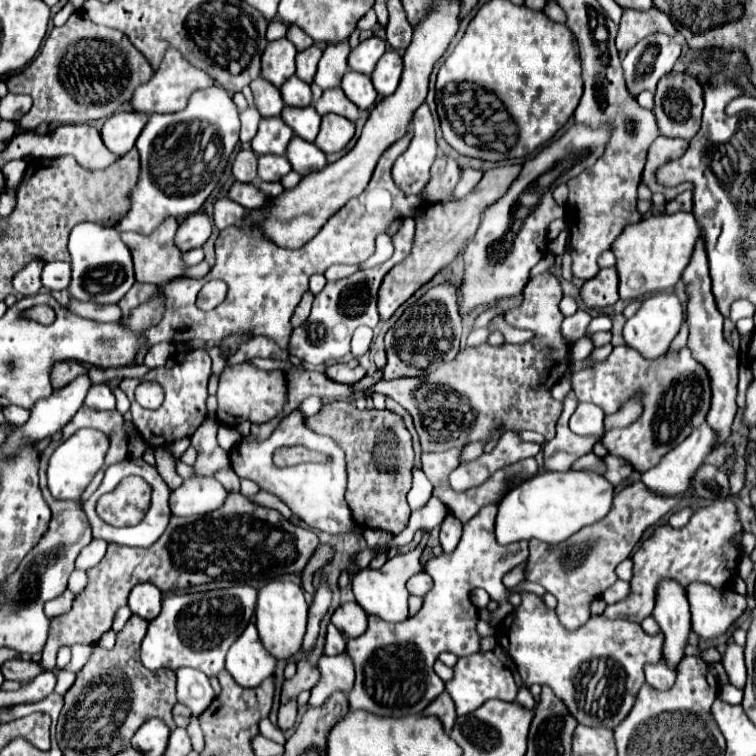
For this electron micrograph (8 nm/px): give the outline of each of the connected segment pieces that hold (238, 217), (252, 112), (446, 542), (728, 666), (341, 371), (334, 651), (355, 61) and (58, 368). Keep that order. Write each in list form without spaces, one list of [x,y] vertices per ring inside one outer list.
[[[223,197],[219,201],[215,201],[215,209],[213,209],[213,223],[215,227],[221,231],[221,229],[227,229],[231,225],[237,225],[243,221],[243,217],[247,215],[247,209],[241,207],[239,203],[231,201],[229,197]]]
[[[255,107],[251,109],[245,109],[241,113],[241,141],[243,143],[249,143],[253,137],[255,137],[255,131],[257,131],[257,125],[259,125],[259,111]]]
[[[449,511],[447,517],[443,519],[441,531],[439,531],[439,541],[441,541],[443,551],[445,551],[445,553],[451,553],[451,551],[457,547],[459,539],[461,539],[461,521],[455,519],[455,517],[451,515],[451,511]]]
[[[735,643],[727,647],[723,655],[723,667],[729,675],[729,681],[733,687],[743,689],[745,687],[745,661],[743,661],[743,647],[737,647]]]
[[[333,363],[327,367],[327,375],[333,379],[333,381],[339,381],[339,383],[357,383],[365,377],[365,369],[363,367],[349,367],[347,363]]]
[[[329,625],[327,627],[327,639],[325,639],[323,653],[325,655],[339,655],[339,653],[345,651],[345,643],[347,643],[345,637],[333,625]]]
[[[379,37],[363,39],[355,49],[351,49],[349,67],[357,73],[371,75],[371,71],[375,69],[375,63],[379,61],[379,57],[383,53],[385,53],[385,41],[383,39],[379,39]]]
[[[59,361],[51,367],[51,385],[53,385],[53,389],[61,389],[85,371],[87,371],[87,367],[77,361]]]

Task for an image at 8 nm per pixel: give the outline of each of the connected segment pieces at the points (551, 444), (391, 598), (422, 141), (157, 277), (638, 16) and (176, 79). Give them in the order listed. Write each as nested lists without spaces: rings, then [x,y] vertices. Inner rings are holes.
[[[565,397],[563,401],[563,413],[557,421],[557,435],[555,439],[545,443],[545,469],[547,471],[569,471],[571,465],[593,451],[595,443],[599,441],[597,437],[591,435],[577,435],[569,429],[569,415],[577,407],[577,399]]]
[[[417,547],[415,551],[409,551],[405,555],[395,555],[391,557],[381,569],[371,569],[371,567],[365,567],[361,569],[351,585],[353,585],[353,595],[357,599],[357,603],[369,613],[369,615],[379,615],[381,619],[385,621],[391,621],[391,623],[397,623],[397,621],[405,621],[407,619],[407,599],[409,599],[409,593],[405,589],[405,583],[411,575],[423,571],[423,565],[421,563],[421,547]]]
[[[427,103],[413,115],[413,139],[393,165],[393,181],[405,195],[417,195],[429,181],[429,169],[437,157],[435,125]]]
[[[175,217],[165,219],[151,235],[139,235],[139,233],[121,233],[123,243],[129,247],[131,255],[133,255],[133,263],[135,263],[135,279],[139,283],[151,283],[151,285],[161,285],[167,281],[173,281],[177,277],[183,275],[185,265],[181,259],[181,251],[175,247],[175,231],[177,231],[179,223]]]
[[[651,7],[647,11],[623,9],[623,17],[617,33],[619,53],[627,53],[635,43],[639,43],[639,39],[651,35],[651,31],[663,31],[665,35],[677,33],[669,15],[663,15],[657,7]]]
[[[169,49],[165,53],[159,69],[153,73],[153,77],[147,83],[137,87],[137,91],[131,99],[131,105],[135,111],[147,113],[147,115],[151,115],[151,113],[175,113],[175,111],[181,111],[187,107],[187,101],[189,101],[193,91],[207,89],[211,85],[213,85],[213,79],[205,71],[193,67],[187,59],[183,59],[183,55],[177,49]]]

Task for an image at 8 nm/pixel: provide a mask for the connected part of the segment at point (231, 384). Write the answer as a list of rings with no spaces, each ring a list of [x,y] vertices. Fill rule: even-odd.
[[[251,361],[239,365],[227,365],[219,375],[217,389],[221,423],[237,425],[239,421],[251,423],[267,423],[273,415],[279,415],[283,403],[287,403],[287,379],[283,379],[283,371],[263,371],[257,369]]]

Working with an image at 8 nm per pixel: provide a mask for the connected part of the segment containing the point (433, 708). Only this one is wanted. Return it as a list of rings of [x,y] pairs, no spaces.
[[[443,693],[443,695],[439,695],[437,699],[433,699],[427,707],[425,707],[425,711],[423,711],[425,715],[435,715],[435,717],[439,717],[441,719],[441,723],[443,723],[443,727],[445,727],[445,733],[449,733],[451,731],[451,727],[453,727],[453,723],[455,723],[455,705],[451,703],[451,697],[447,695],[447,693]]]

